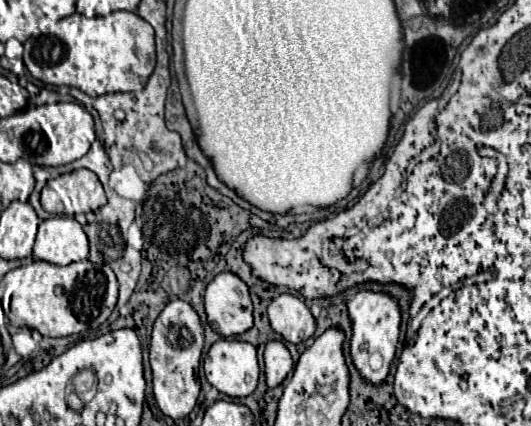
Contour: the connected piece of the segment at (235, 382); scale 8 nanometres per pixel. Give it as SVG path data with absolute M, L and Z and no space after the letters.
M236 339L216 341L204 357L204 373L212 387L228 397L248 397L258 385L256 347Z

